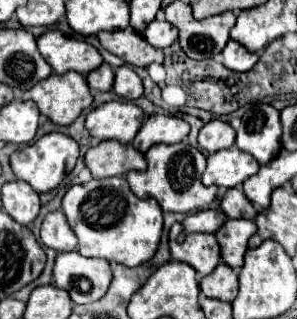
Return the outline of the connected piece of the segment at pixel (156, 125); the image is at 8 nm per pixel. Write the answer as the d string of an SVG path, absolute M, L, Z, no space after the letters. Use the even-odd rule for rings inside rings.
M152 115L144 121L140 133L134 137L132 145L146 153L152 145L158 143L180 143L188 137L188 123L174 115Z

